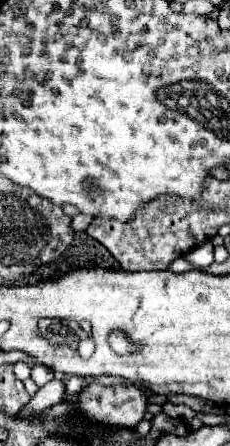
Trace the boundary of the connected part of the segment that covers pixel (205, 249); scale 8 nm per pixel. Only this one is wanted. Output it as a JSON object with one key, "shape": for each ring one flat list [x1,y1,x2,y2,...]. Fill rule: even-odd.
{"shape":[[204,242,202,246,198,246,198,250,192,250,190,254,186,254,186,258,196,266,196,268,204,268,210,266,214,262,214,246,210,242]]}

